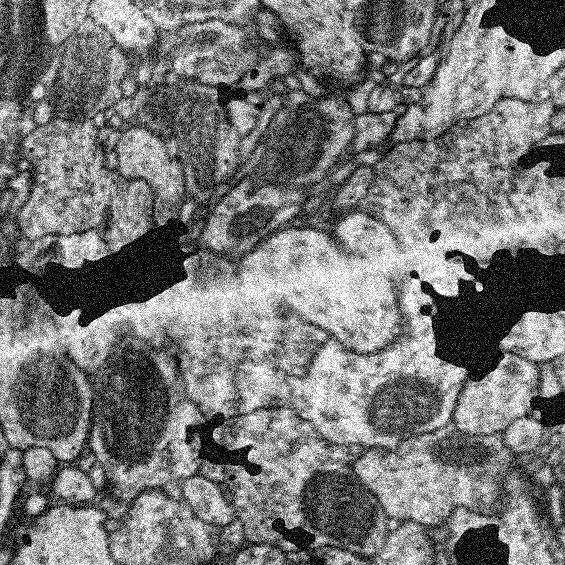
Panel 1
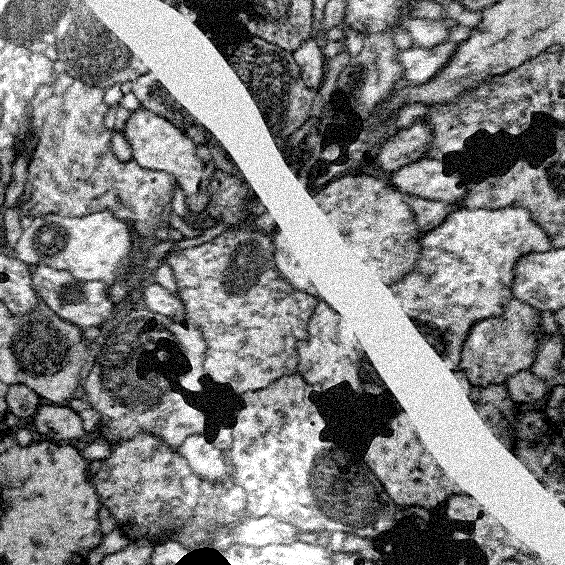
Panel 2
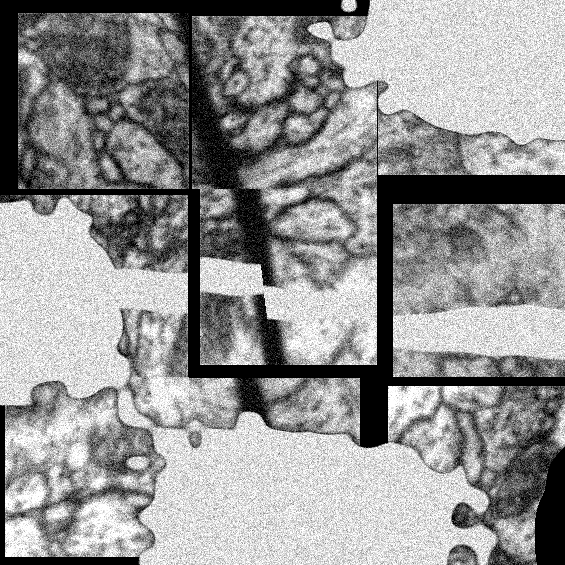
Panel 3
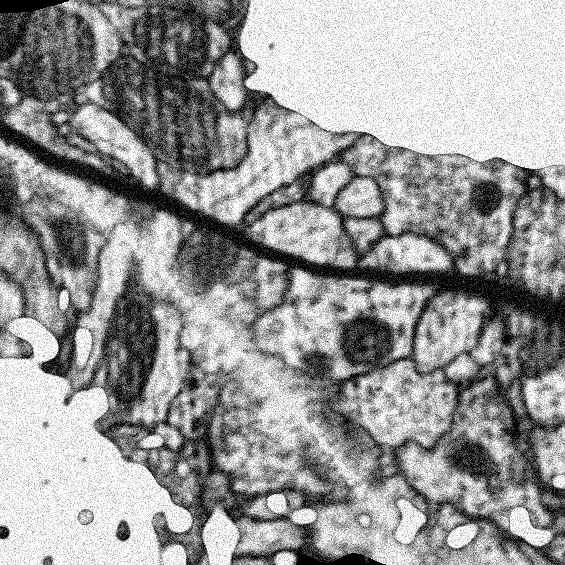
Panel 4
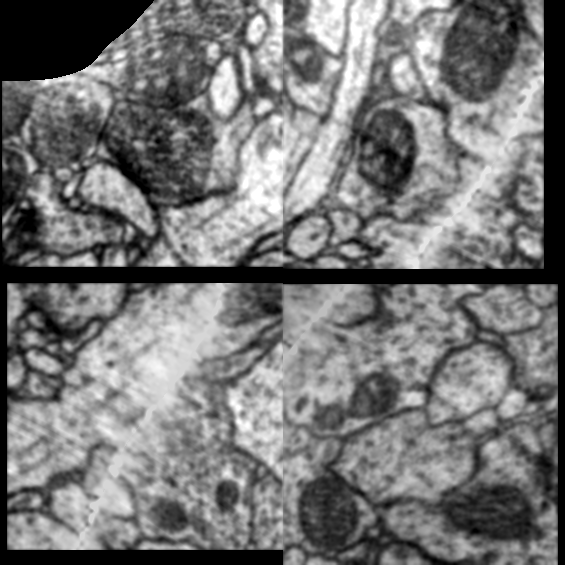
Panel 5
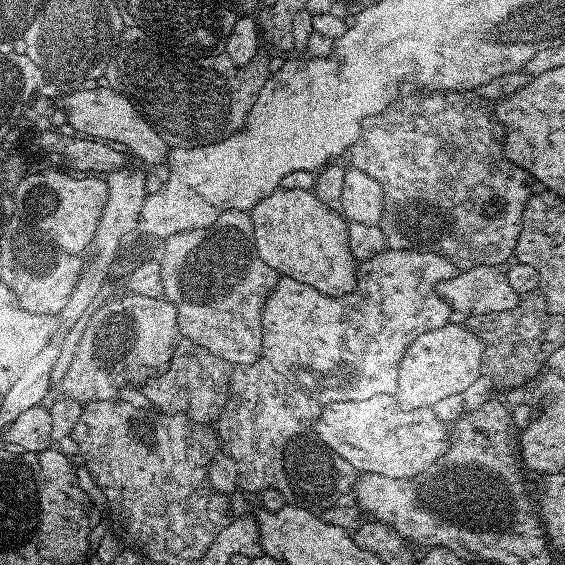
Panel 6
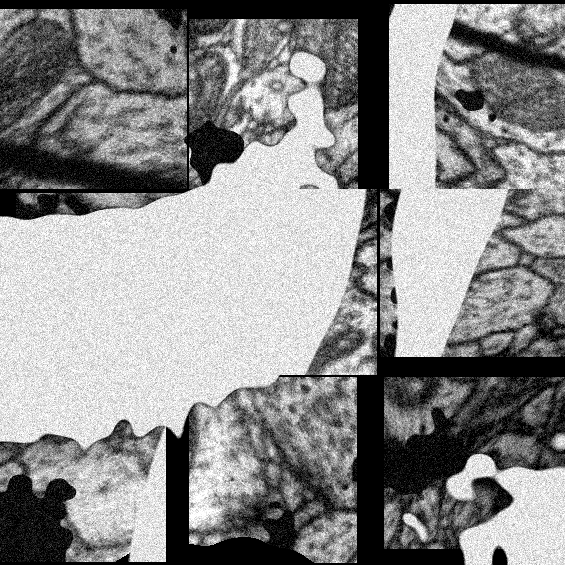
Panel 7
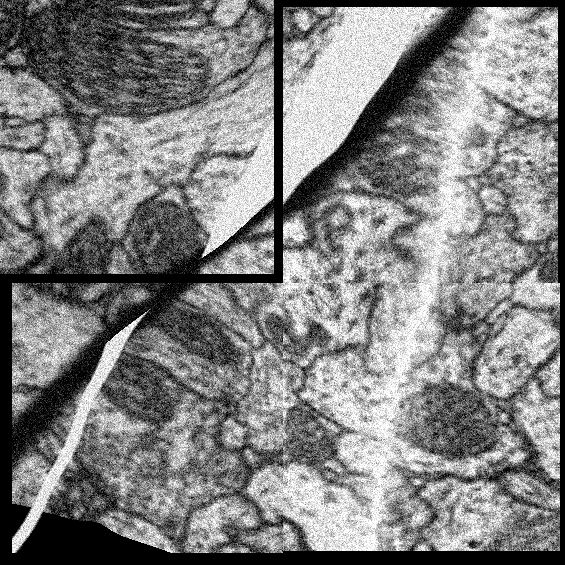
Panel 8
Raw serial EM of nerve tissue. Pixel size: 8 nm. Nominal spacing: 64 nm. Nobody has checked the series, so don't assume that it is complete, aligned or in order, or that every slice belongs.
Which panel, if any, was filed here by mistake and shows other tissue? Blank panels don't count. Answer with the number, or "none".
none

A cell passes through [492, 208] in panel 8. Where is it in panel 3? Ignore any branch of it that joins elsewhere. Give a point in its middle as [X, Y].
[517, 372]

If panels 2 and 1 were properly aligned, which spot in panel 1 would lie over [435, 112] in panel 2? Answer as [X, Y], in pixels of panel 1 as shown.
[372, 168]

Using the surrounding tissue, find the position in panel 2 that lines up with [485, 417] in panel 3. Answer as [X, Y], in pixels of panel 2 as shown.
[561, 311]

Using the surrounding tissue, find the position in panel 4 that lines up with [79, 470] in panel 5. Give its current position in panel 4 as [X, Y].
[344, 155]

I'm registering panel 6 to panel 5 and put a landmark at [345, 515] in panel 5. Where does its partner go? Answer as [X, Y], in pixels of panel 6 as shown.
[330, 477]

